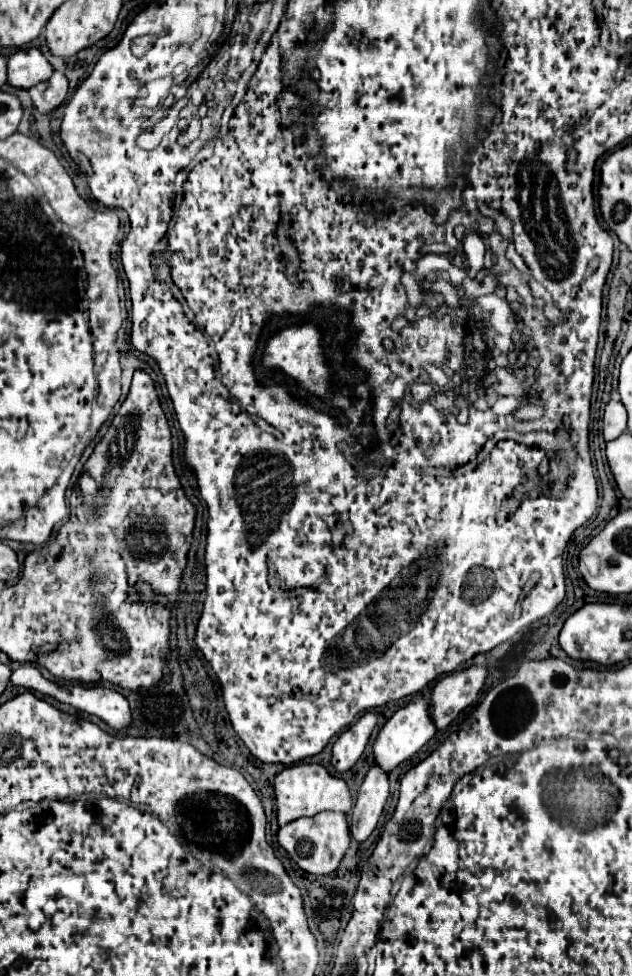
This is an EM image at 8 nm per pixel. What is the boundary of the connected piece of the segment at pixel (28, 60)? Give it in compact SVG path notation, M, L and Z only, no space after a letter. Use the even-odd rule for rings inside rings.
M24 48L8 58L8 84L16 88L32 88L52 76L54 68L40 48Z

